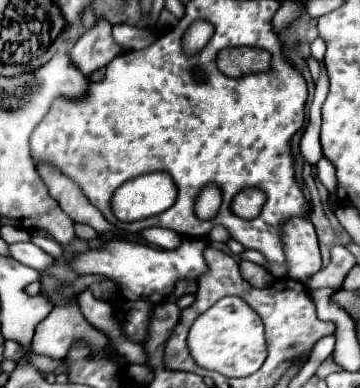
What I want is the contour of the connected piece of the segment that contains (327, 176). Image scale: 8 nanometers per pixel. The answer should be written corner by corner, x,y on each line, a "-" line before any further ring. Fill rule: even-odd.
322,158
317,163
317,176
322,184
329,190
330,194
334,194
337,189
337,178
336,178
336,169
327,160
326,158

